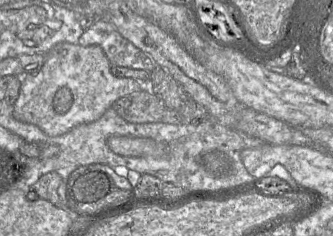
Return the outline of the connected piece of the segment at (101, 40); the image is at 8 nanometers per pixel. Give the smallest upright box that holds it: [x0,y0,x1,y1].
[79,18,156,72]

